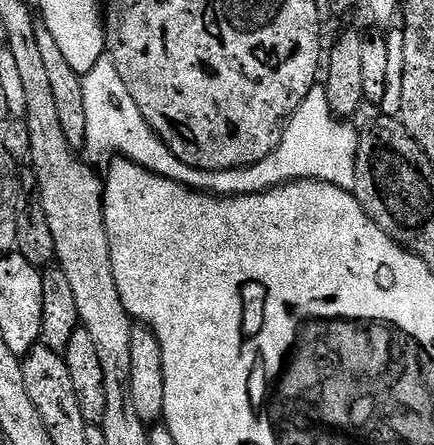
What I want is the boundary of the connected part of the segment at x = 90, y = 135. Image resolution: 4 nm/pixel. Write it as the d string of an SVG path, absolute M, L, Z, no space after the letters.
M103 58L95 62L95 67L83 77L83 106L87 109L87 134L84 151L90 152L97 160L108 161L117 157L129 160L148 172L192 188L194 192L204 192L218 198L250 196L255 190L253 184L253 168L232 168L208 172L202 168L192 168L185 162L179 162L175 154L154 134L153 127L139 114L139 106L135 106L135 98L127 94L127 86L123 86L123 78L119 78L119 70L115 70L115 62Z

